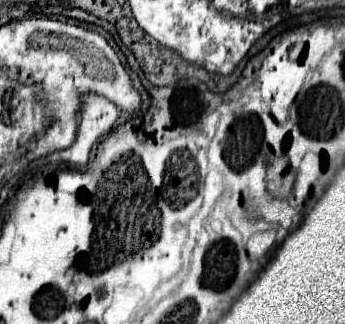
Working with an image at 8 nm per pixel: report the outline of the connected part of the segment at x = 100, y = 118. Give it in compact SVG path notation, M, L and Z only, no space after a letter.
M83 93L79 103L77 119L77 141L63 151L57 151L47 157L47 161L61 161L71 165L87 165L93 143L97 143L107 131L115 127L117 107L95 93Z

